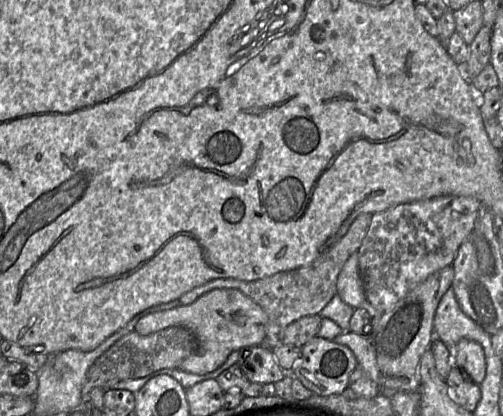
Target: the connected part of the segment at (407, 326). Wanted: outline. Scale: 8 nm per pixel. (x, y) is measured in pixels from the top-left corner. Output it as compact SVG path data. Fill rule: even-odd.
M452 265L432 273L389 311L383 313L369 334L343 331L333 339L354 353L358 366L373 380L380 391L391 388L398 392L418 391L420 386L419 362L433 341L433 319L444 293L454 278Z

